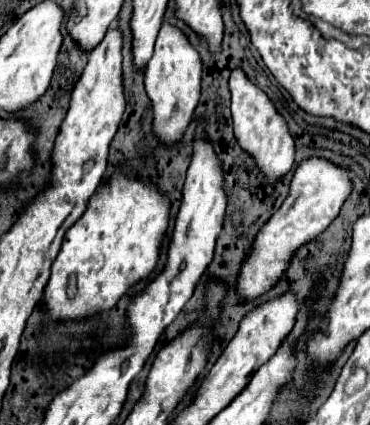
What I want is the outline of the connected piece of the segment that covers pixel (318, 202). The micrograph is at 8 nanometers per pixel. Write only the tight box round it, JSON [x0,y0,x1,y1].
[236,157,352,301]

